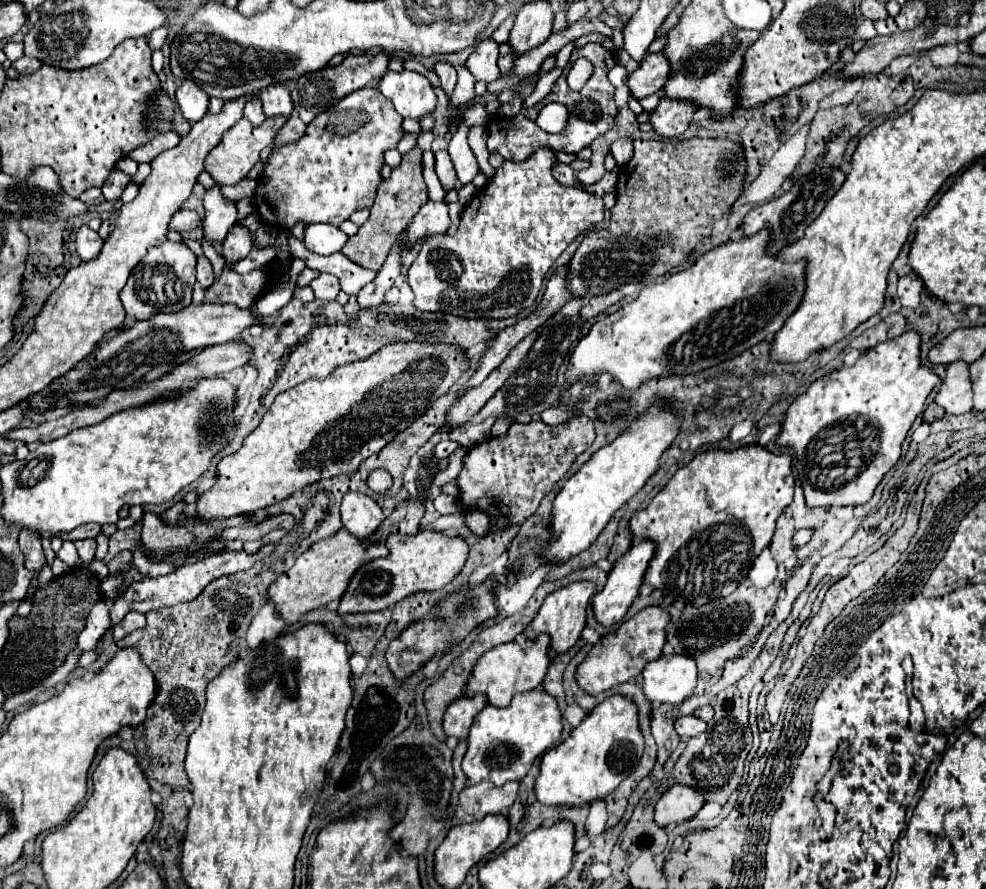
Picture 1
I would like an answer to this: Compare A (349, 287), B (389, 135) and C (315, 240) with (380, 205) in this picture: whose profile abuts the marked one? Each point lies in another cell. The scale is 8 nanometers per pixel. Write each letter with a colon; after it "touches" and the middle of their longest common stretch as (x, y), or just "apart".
A: touches (356, 262)
B: touches (375, 194)
C: touches (344, 244)

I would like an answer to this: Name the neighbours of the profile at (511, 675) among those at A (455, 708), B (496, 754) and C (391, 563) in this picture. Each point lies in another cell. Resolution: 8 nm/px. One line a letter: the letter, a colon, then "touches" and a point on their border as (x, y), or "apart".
A: touches (477, 694)
B: touches (511, 700)
C: apart

